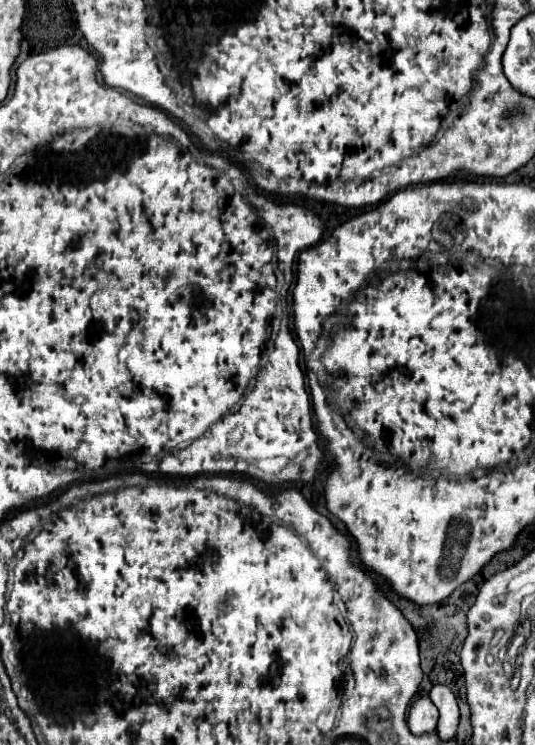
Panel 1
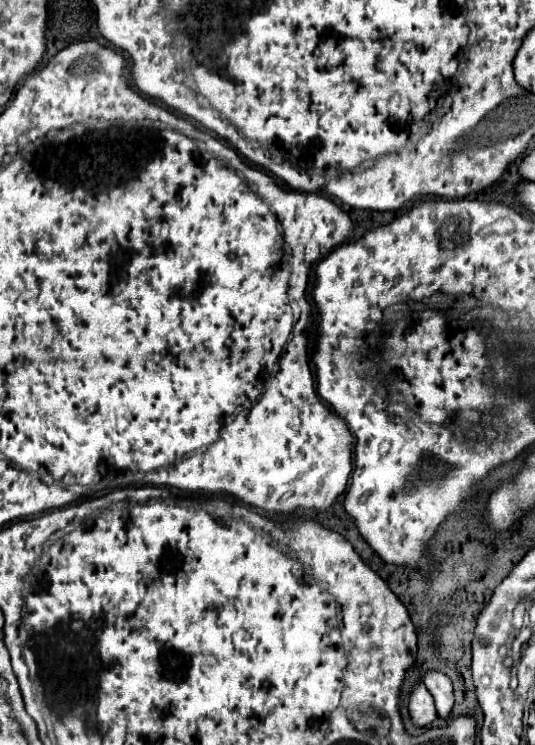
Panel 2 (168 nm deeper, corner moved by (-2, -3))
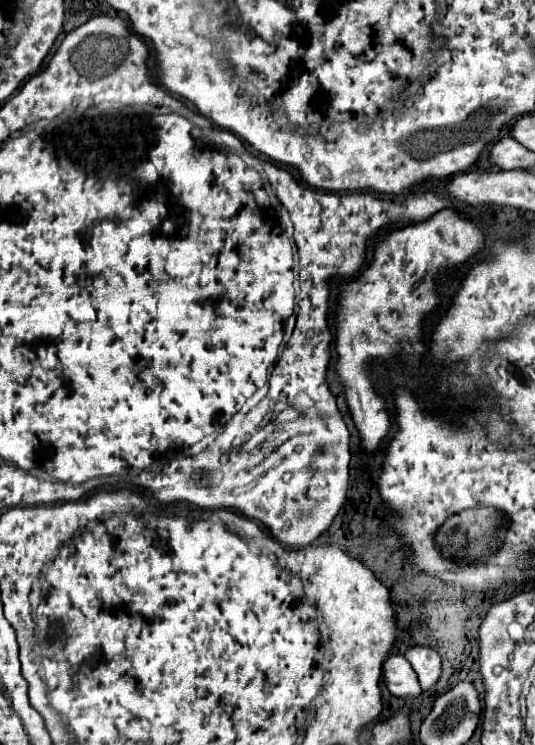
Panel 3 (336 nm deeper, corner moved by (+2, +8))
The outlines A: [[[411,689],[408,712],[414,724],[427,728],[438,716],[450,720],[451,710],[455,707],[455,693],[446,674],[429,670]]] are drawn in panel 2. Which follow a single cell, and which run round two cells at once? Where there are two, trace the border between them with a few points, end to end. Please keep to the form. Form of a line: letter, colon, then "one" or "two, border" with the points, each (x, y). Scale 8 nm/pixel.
A: two, border (421, 681), (422, 685), (431, 695), (438, 715)

